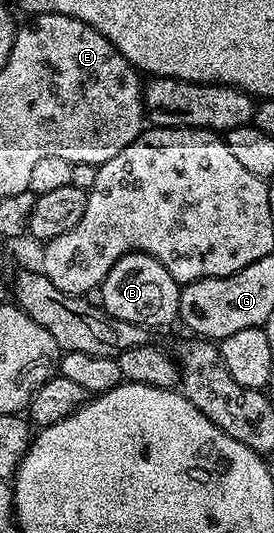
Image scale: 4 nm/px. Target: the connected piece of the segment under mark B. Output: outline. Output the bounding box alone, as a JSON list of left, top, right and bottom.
[100,252,179,330]

